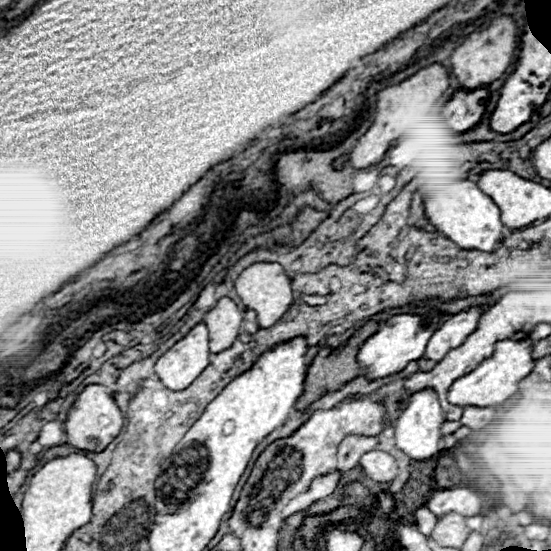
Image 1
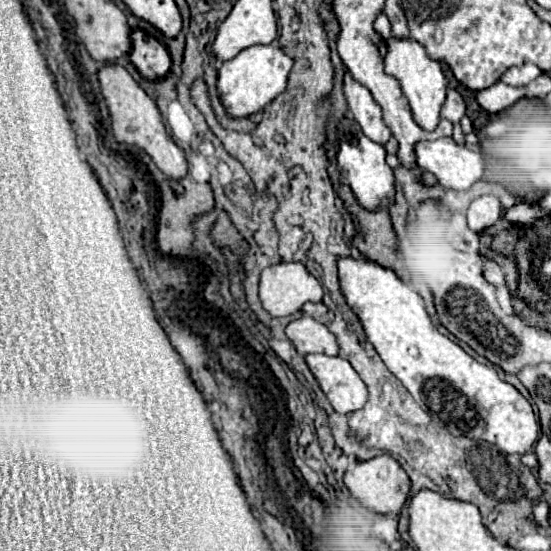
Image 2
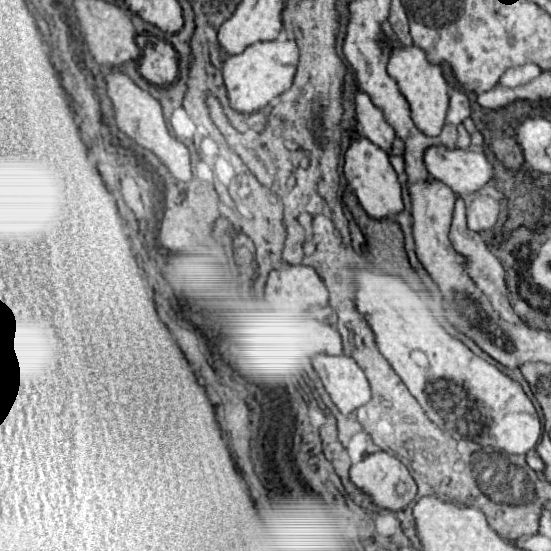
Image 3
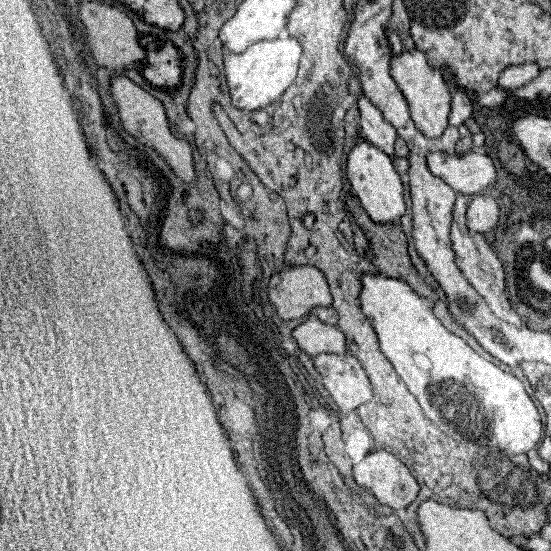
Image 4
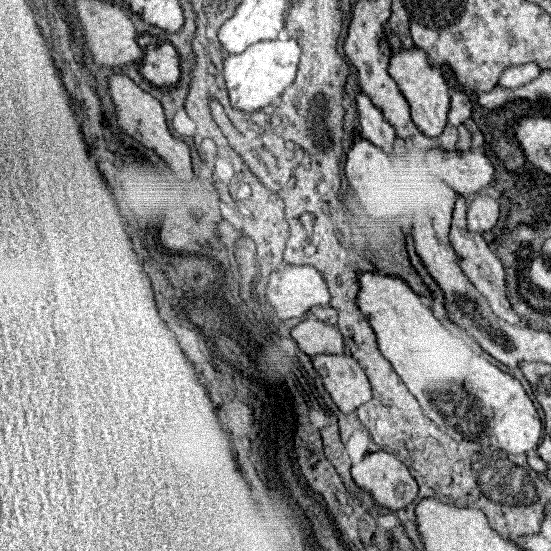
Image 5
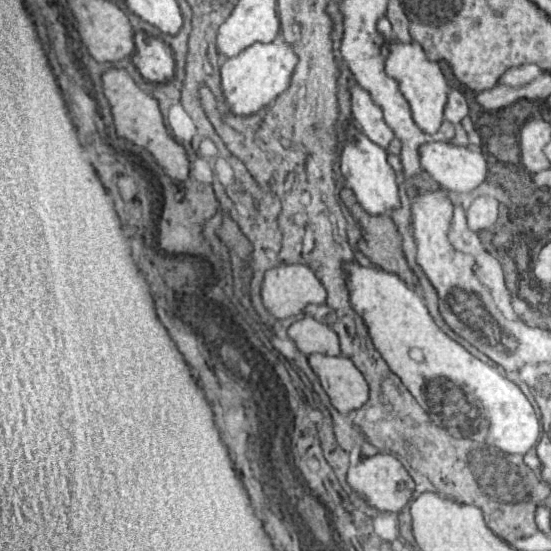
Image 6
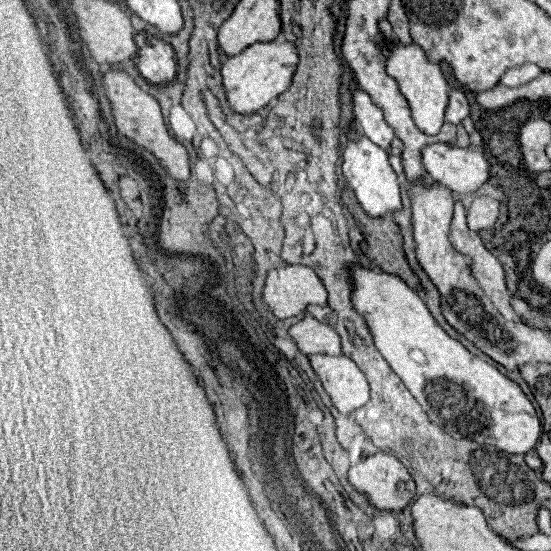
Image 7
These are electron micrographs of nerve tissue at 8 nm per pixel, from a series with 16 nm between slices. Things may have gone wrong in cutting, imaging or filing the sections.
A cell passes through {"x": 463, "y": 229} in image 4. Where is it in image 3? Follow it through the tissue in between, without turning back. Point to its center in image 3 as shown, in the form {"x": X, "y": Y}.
{"x": 482, "y": 266}

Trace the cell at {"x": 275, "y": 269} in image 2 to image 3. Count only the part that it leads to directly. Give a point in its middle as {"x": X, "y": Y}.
{"x": 291, "y": 290}

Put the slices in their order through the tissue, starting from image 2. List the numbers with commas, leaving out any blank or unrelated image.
2, 1, 6, 7, 3, 5, 4

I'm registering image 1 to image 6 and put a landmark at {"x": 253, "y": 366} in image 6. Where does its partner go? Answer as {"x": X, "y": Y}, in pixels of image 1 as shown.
{"x": 182, "y": 272}

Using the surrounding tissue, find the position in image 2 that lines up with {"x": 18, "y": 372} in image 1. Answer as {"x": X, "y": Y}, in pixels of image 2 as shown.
{"x": 318, "y": 547}

